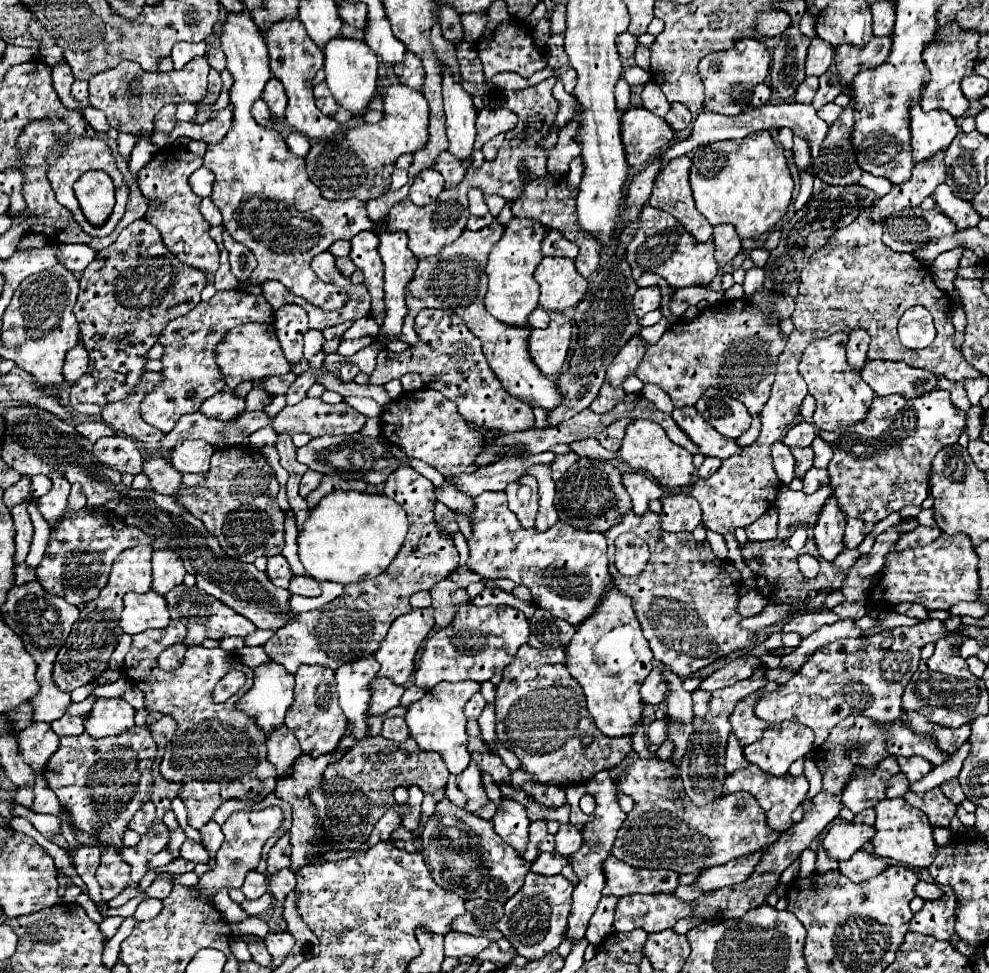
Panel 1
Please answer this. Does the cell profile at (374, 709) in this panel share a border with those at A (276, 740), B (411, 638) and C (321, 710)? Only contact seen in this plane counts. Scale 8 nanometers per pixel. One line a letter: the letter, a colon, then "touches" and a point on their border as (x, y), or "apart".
A: apart
B: touches (390, 680)
C: apart

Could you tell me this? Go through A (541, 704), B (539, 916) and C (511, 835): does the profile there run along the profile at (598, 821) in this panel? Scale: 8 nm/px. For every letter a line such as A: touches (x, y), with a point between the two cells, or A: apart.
A: touches (595, 774)
B: touches (569, 911)
C: apart

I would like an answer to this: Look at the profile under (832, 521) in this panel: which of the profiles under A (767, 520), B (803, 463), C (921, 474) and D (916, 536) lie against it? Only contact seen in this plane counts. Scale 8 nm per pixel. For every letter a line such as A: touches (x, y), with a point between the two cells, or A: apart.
A: apart
B: apart
C: touches (844, 518)
D: apart

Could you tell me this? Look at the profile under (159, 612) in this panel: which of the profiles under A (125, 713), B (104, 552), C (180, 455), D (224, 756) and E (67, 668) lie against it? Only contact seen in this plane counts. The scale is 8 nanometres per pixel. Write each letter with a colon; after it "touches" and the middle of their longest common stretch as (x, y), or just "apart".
A: apart
B: apart
C: apart
D: touches (152, 628)
E: touches (123, 606)

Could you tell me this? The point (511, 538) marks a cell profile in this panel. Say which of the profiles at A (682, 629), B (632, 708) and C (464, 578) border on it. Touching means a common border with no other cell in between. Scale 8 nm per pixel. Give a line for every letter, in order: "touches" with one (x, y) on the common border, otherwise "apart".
A: touches (610, 573)
B: touches (598, 607)
C: touches (474, 572)

